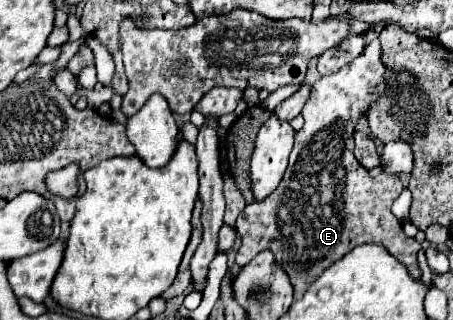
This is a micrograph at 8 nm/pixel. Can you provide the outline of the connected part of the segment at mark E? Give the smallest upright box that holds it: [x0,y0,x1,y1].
[235,38,421,300]

